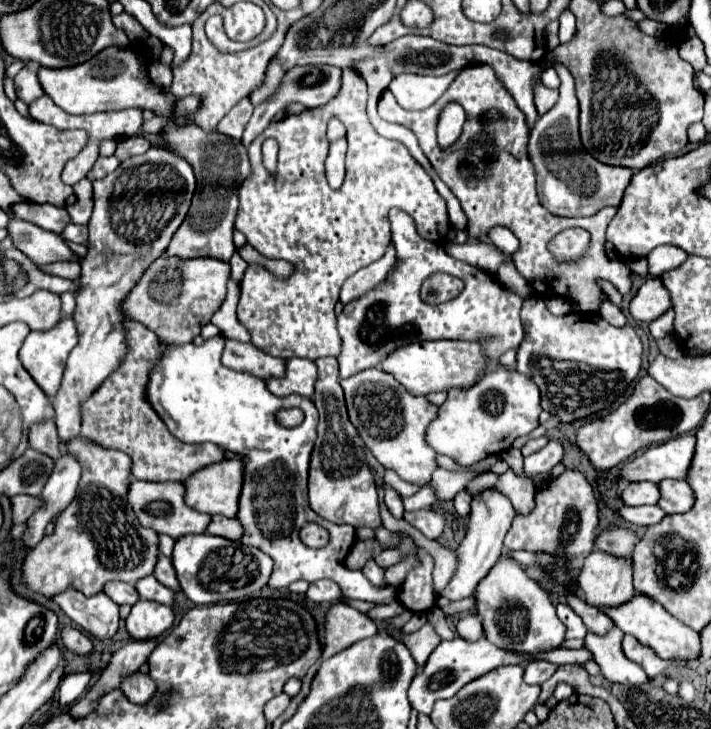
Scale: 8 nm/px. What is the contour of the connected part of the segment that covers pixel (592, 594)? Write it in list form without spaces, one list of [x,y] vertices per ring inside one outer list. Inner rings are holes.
[[[594,550],[584,560],[578,584],[586,602],[596,608],[624,604],[636,594],[632,588],[632,560]]]

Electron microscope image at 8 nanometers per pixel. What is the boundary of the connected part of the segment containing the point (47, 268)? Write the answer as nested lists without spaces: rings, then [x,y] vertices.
[[[75,261],[55,262],[43,266],[38,266],[38,268],[48,274],[60,276],[72,281],[79,280],[81,276],[80,263]]]

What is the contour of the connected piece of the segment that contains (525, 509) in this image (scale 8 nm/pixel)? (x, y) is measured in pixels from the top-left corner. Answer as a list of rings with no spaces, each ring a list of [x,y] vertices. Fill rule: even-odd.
[[[512,470],[502,474],[492,490],[496,490],[496,492],[504,494],[506,498],[510,498],[516,514],[526,516],[528,512],[532,512],[534,496],[536,496],[534,484],[530,480],[526,480],[526,478],[518,478]]]

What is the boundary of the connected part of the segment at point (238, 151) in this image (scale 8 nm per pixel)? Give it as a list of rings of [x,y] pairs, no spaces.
[[[176,122],[164,126],[164,132],[168,136],[168,146],[176,148],[176,152],[180,152],[180,156],[194,166],[194,174],[198,180],[190,212],[172,236],[164,254],[178,258],[208,256],[230,262],[236,252],[236,246],[232,242],[232,230],[238,208],[238,186],[250,172],[250,162],[244,154],[244,146],[240,144],[240,140],[228,140],[228,136],[220,136],[218,132],[214,132],[212,136],[204,136],[200,128],[178,126]]]

